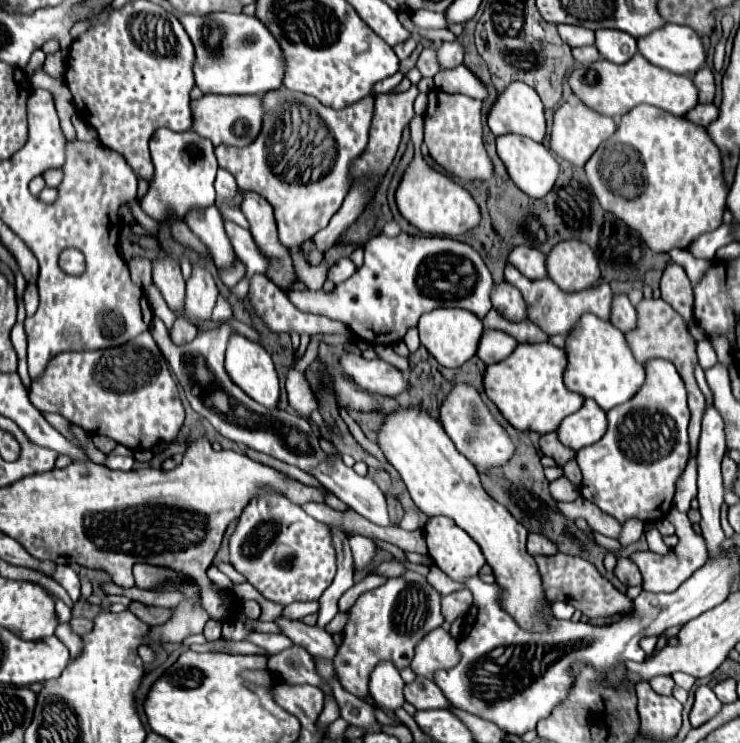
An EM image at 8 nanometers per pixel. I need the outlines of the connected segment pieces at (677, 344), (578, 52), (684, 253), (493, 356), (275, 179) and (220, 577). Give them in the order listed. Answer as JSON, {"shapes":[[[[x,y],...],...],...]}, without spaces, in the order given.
{"shapes":[[[[644,299],[636,307],[636,311],[638,311],[640,323],[632,333],[626,333],[628,345],[632,345],[632,353],[636,353],[636,359],[640,363],[646,363],[646,361],[656,359],[656,357],[668,359],[668,361],[674,363],[680,377],[684,379],[686,389],[688,389],[688,405],[690,405],[690,413],[692,413],[688,435],[690,435],[690,445],[692,445],[692,455],[694,455],[696,447],[698,447],[698,437],[700,437],[700,421],[702,421],[704,405],[706,405],[704,395],[702,395],[702,391],[700,391],[700,387],[694,379],[694,365],[698,361],[696,359],[696,341],[688,333],[688,327],[684,325],[684,321],[680,321],[680,315],[668,303],[664,303],[662,299]]],[[[578,47],[578,49],[572,49],[572,55],[580,65],[590,65],[600,59],[600,53],[596,47]]],[[[672,249],[668,255],[674,263],[680,263],[684,267],[684,271],[688,273],[692,283],[696,283],[700,279],[700,275],[704,275],[704,269],[708,269],[708,265],[712,263],[708,259],[696,259],[688,249]]],[[[488,329],[484,331],[482,339],[480,339],[480,345],[478,345],[478,357],[490,365],[490,363],[500,363],[504,361],[514,349],[516,349],[518,341],[504,333],[504,331],[494,331],[494,329]]],[[[276,89],[264,95],[264,129],[260,137],[248,147],[216,147],[218,165],[224,165],[234,177],[238,187],[244,191],[260,193],[274,207],[274,217],[278,225],[278,239],[286,249],[300,247],[304,241],[312,239],[320,229],[328,225],[336,209],[340,209],[344,197],[350,189],[350,167],[368,147],[368,131],[374,117],[374,97],[364,97],[356,105],[348,105],[348,109],[330,109],[308,97],[304,93],[292,93],[290,89]]],[[[211,565],[211,567],[207,570],[207,576],[212,582],[215,582],[216,584],[225,587],[226,589],[232,591],[233,590],[233,583],[232,581],[221,571],[216,570],[218,569],[216,566]]]]}

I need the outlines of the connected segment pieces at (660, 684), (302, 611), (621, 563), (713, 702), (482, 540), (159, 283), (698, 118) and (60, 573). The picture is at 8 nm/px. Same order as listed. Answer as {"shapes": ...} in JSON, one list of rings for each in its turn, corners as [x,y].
{"shapes":[[[[654,677],[654,679],[650,681],[650,687],[652,687],[658,695],[672,695],[674,681],[672,681],[672,677]]],[[[290,603],[288,607],[284,607],[284,615],[286,617],[296,617],[296,619],[302,619],[310,613],[316,613],[318,611],[318,603]]],[[[620,557],[620,559],[618,559],[618,565],[616,565],[616,569],[614,569],[614,575],[616,575],[624,585],[638,585],[638,587],[642,587],[642,575],[640,575],[638,567],[636,567],[630,559],[626,559],[626,557]]],[[[706,685],[698,687],[696,689],[696,701],[694,701],[694,707],[690,711],[690,723],[692,723],[692,727],[704,725],[712,717],[716,717],[716,713],[720,713],[720,709],[722,709],[722,703],[714,695],[714,691],[710,687],[706,687]]],[[[398,405],[394,411],[384,413],[376,441],[386,461],[400,473],[416,507],[424,515],[450,517],[476,543],[480,543],[486,563],[494,569],[496,583],[504,589],[504,609],[512,613],[518,625],[524,629],[544,629],[544,621],[538,617],[544,603],[544,591],[536,561],[526,551],[528,531],[512,517],[512,513],[508,513],[508,509],[504,509],[504,505],[486,493],[476,467],[456,451],[440,421],[420,407]]],[[[168,255],[154,259],[152,261],[152,281],[172,311],[184,307],[184,277],[182,277],[180,265],[176,259]]],[[[708,103],[708,105],[696,105],[696,107],[694,107],[692,111],[688,111],[686,115],[692,119],[692,123],[702,125],[702,127],[708,127],[712,121],[718,119],[720,111],[718,111],[718,107],[716,107],[714,103]]],[[[56,565],[52,579],[68,591],[72,601],[76,601],[80,597],[80,579],[70,565]]]]}

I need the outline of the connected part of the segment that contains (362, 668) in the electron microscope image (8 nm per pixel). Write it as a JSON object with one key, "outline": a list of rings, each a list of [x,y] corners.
{"outline":[[[406,569],[400,577],[386,579],[384,585],[366,591],[358,597],[348,611],[348,623],[344,627],[344,641],[334,657],[336,679],[344,691],[358,699],[368,697],[368,679],[374,667],[382,661],[390,661],[398,671],[406,669],[414,657],[416,645],[434,629],[442,627],[444,617],[440,611],[442,595],[426,581],[422,573]]]}

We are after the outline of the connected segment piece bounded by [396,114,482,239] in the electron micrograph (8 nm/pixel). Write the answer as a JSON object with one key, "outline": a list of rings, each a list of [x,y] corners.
{"outline":[[[415,114],[409,123],[409,128],[415,155],[412,165],[406,169],[402,183],[396,191],[396,203],[398,203],[402,217],[410,225],[420,229],[422,233],[444,235],[444,237],[454,237],[454,239],[478,227],[482,221],[482,213],[480,213],[478,203],[472,199],[472,195],[464,187],[460,187],[458,183],[454,183],[452,179],[434,171],[432,167],[424,163],[420,151],[423,143],[423,116]]]}

